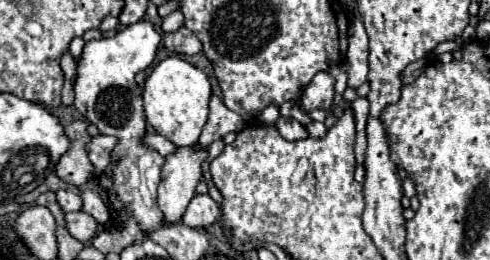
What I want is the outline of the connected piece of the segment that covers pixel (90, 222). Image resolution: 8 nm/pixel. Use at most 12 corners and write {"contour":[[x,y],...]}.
{"contour":[[85,211],[65,213],[69,233],[87,243],[101,225]]}

